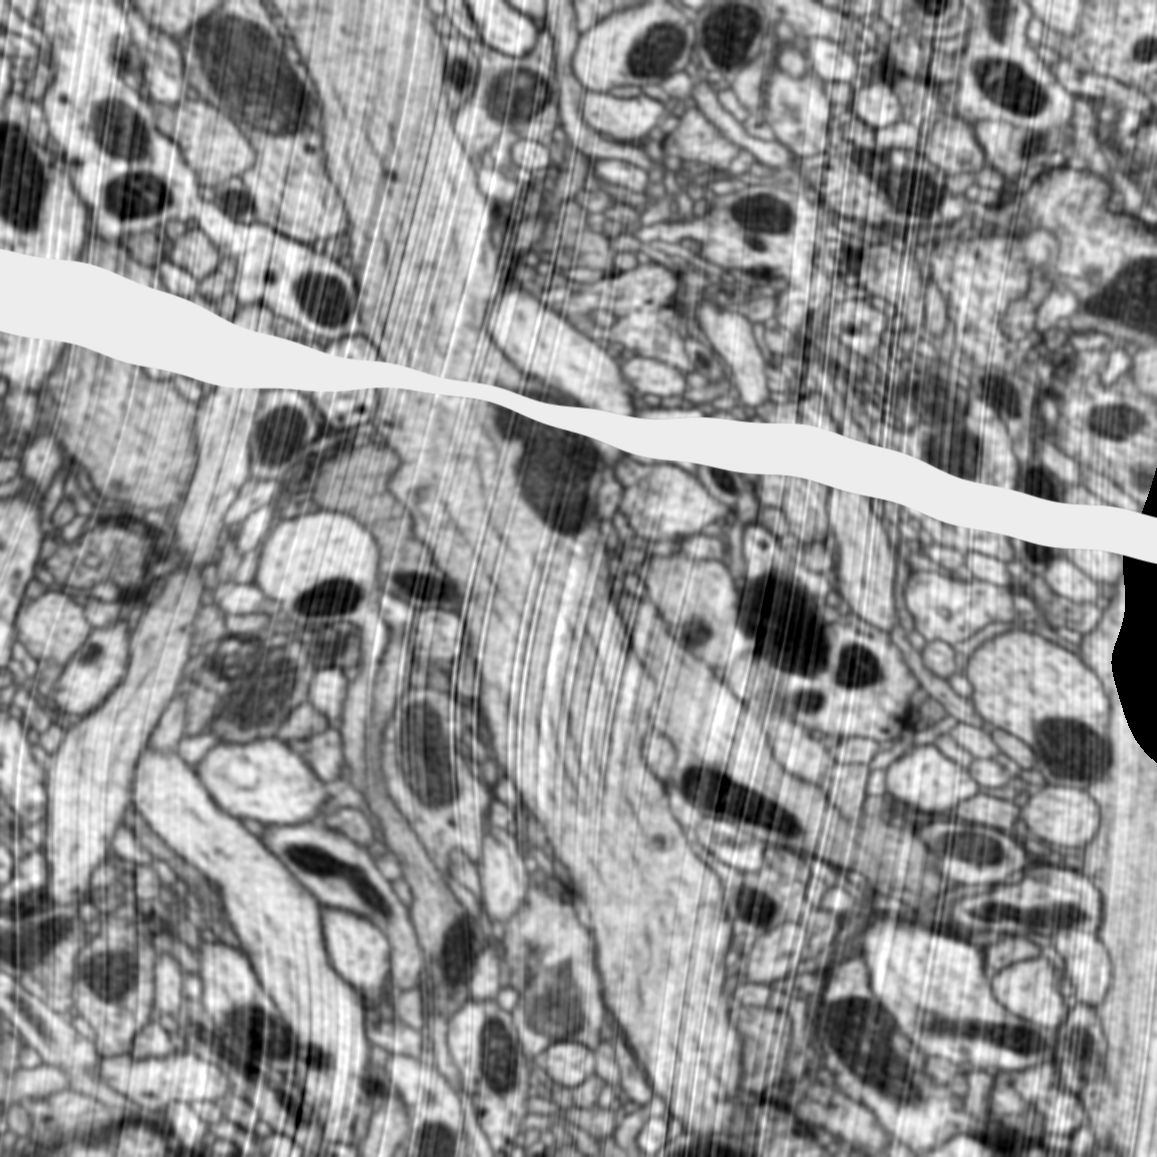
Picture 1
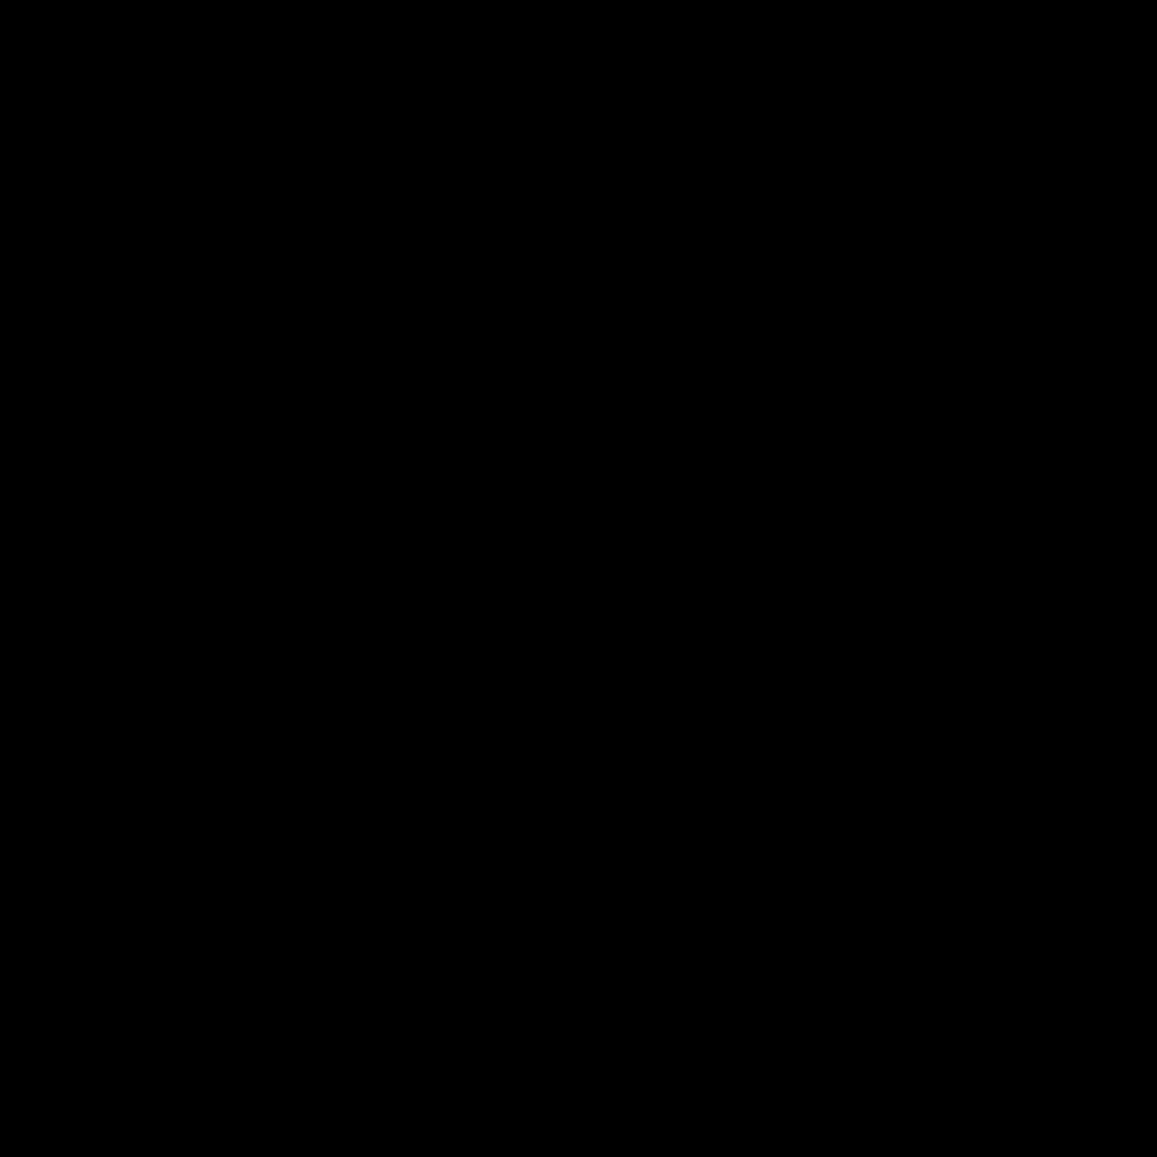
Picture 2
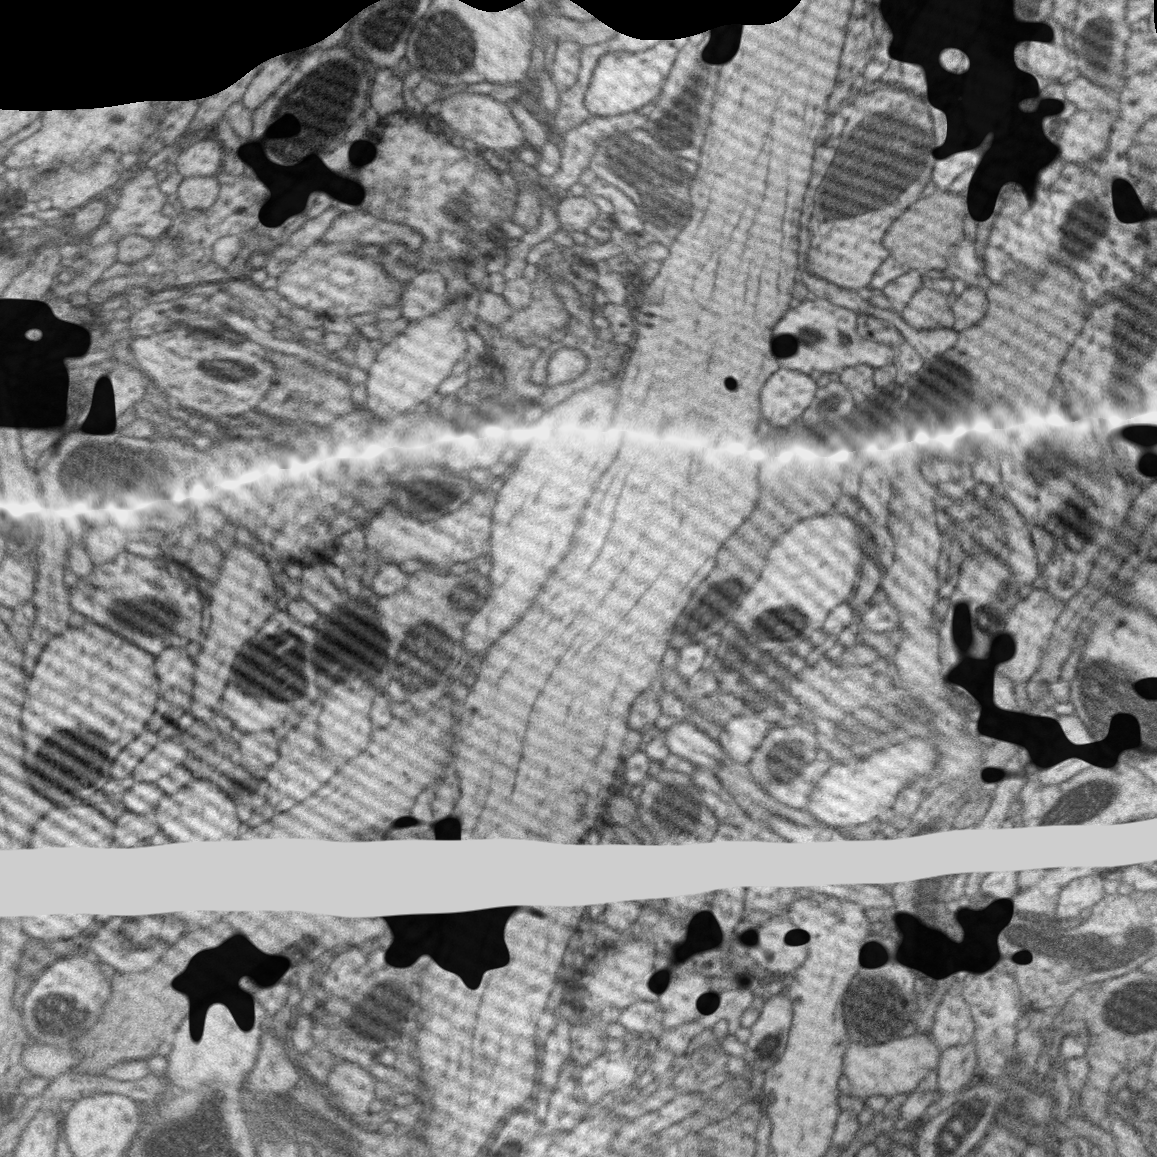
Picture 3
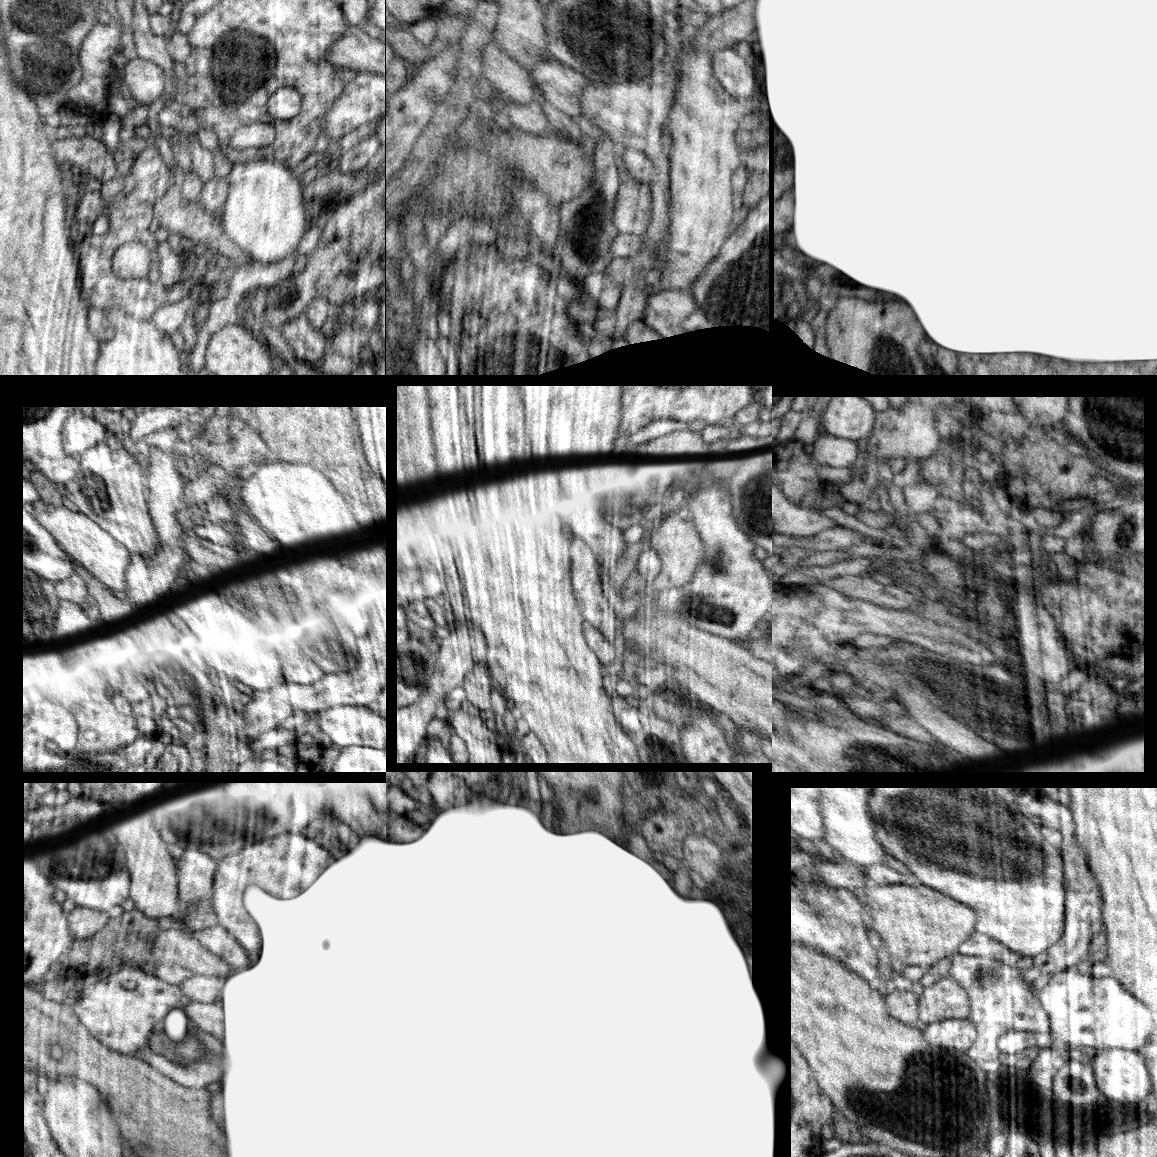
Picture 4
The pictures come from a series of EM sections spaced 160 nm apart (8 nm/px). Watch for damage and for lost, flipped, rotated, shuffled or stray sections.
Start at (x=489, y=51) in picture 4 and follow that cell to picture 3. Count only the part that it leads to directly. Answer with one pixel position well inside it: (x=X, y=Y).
(x=957, y=1064)

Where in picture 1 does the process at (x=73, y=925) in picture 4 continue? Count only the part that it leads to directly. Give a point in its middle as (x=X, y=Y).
(x=857, y=751)

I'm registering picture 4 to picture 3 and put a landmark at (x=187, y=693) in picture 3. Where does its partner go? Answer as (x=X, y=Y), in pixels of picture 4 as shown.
(x=171, y=884)

